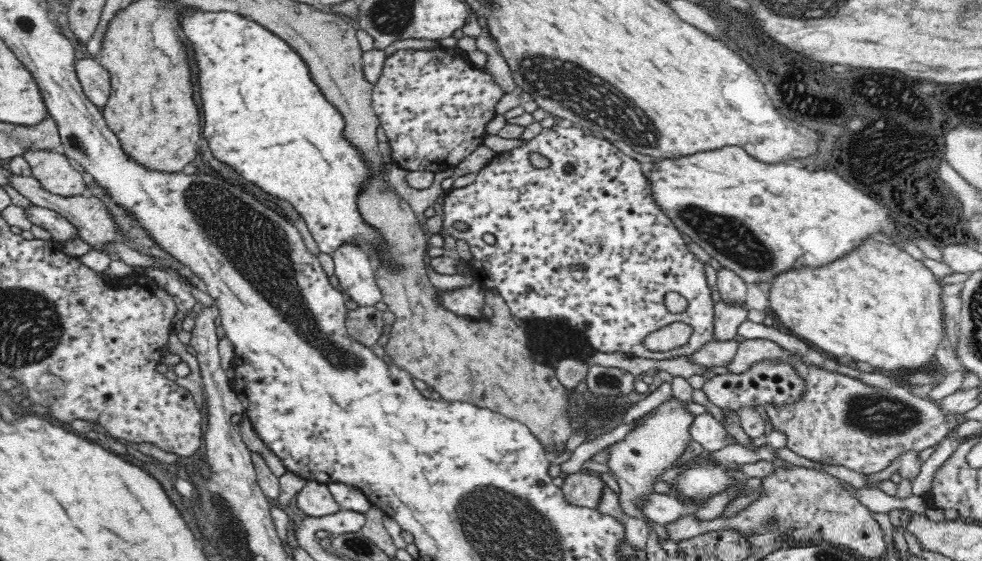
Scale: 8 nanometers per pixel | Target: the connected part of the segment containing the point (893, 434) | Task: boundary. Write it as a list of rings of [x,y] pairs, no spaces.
[[[754,338],[740,341],[734,358],[726,364],[726,368],[729,372],[744,372],[750,364],[768,358],[781,358],[793,364],[806,385],[807,391],[797,403],[766,408],[772,430],[784,433],[786,447],[798,456],[846,466],[854,472],[868,475],[884,470],[902,453],[918,453],[937,445],[952,433],[954,419],[948,418],[938,402],[929,397],[916,395],[910,388],[898,383],[892,388],[880,388],[864,384],[851,376],[820,369],[771,340]]]

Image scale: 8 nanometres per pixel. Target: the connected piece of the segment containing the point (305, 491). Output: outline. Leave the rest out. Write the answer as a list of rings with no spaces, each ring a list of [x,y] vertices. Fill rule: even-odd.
[[[306,481],[295,496],[295,501],[302,512],[312,517],[330,515],[341,510],[327,485],[318,481]]]

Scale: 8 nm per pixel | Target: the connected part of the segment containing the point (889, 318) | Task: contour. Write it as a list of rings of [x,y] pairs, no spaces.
[[[870,239],[826,268],[800,268],[776,276],[771,280],[768,311],[778,316],[790,333],[838,358],[848,356],[890,372],[912,372],[924,364],[936,369],[936,350],[944,342],[943,286],[922,261],[914,259],[904,248]]]

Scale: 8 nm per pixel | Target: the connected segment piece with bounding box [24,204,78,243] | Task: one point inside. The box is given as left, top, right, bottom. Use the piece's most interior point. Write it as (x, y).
(61, 229)

